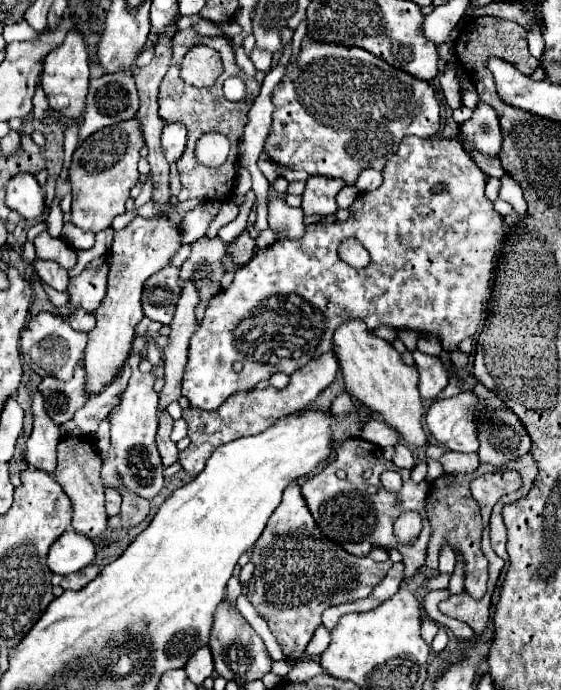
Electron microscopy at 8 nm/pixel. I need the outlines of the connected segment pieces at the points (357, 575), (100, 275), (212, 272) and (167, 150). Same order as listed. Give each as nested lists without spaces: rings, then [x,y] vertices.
[[[291,484],[283,492],[283,500],[269,518],[261,540],[257,540],[251,560],[255,562],[255,574],[249,580],[249,602],[267,620],[289,660],[303,656],[309,640],[321,626],[323,610],[369,596],[393,564],[385,548],[373,548],[365,558],[357,558],[329,542],[309,514],[299,484]]]
[[[95,258],[87,264],[87,268],[69,280],[69,304],[73,308],[83,308],[87,312],[95,312],[101,304],[107,288],[109,262],[105,258]]]
[[[199,238],[191,244],[191,256],[179,270],[181,280],[193,280],[201,300],[209,300],[221,292],[221,278],[225,274],[221,258],[225,254],[225,242],[219,238]]]
[[[165,124],[161,134],[161,150],[169,164],[177,162],[185,150],[187,130],[183,124]]]

